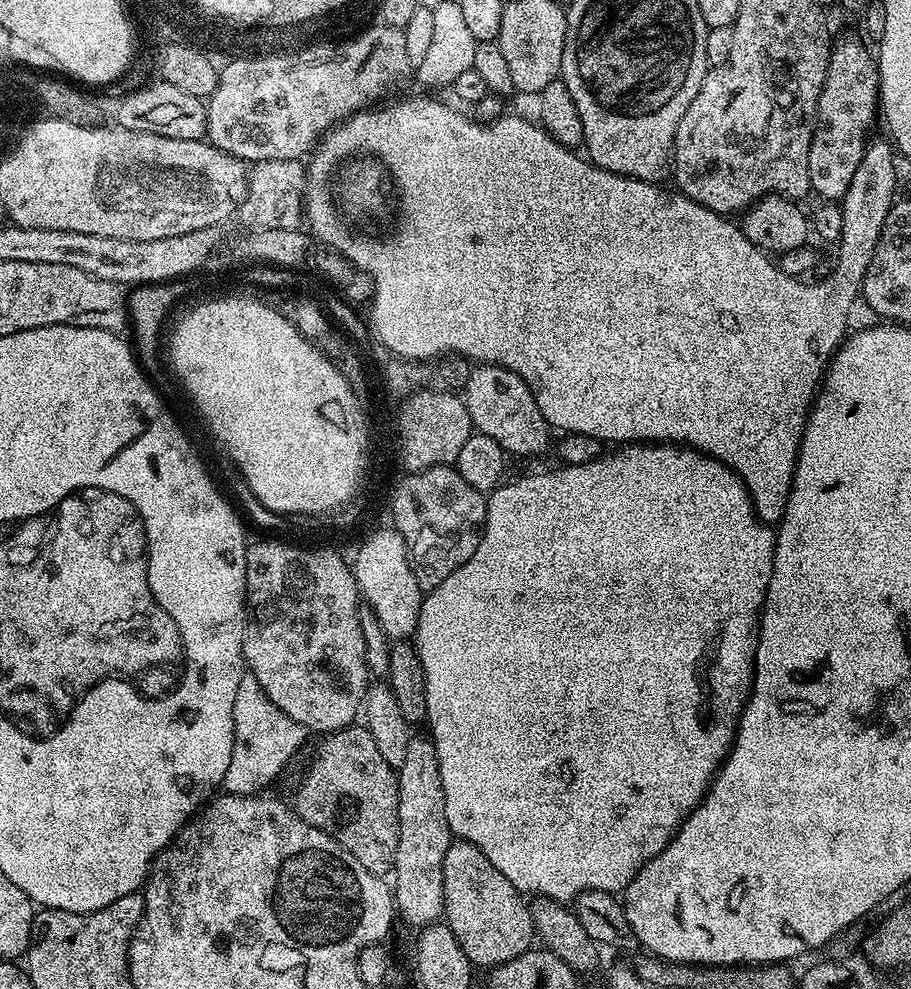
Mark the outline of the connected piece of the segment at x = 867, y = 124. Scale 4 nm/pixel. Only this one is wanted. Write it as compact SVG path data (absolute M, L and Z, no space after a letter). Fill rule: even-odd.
M844 40L833 47L826 82L816 107L816 129L810 142L808 173L811 191L817 192L824 202L843 201L846 190L862 154L867 150L873 135L872 123L878 120L880 107L880 70L875 55L868 53L869 45L856 40Z

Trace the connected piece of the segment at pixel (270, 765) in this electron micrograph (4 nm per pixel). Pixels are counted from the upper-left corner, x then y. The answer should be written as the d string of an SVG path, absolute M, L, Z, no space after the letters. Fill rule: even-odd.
M246 672L234 698L234 750L224 775L223 789L229 795L251 796L261 793L284 768L308 738L306 728L271 702L261 683Z

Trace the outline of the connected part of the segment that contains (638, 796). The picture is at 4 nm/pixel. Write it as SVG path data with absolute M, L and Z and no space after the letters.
M633 442L617 447L612 453L600 455L596 460L588 461L584 465L564 464L557 467L553 472L536 472L533 476L524 476L513 484L501 483L500 487L487 497L488 509L483 530L486 534L486 546L478 553L478 558L470 562L470 566L466 566L458 578L454 578L450 586L433 588L421 599L414 647L426 678L426 728L429 728L427 731L430 733L432 745L436 747L438 770L442 774L442 790L446 794L446 822L450 822L453 837L478 846L478 850L482 850L482 854L490 858L490 866L502 873L509 880L510 886L517 888L521 894L532 898L544 897L559 902L572 902L580 893L590 890L623 893L629 882L638 874L638 870L642 870L642 866L650 862L650 858L654 858L668 846L681 822L700 805L717 770L727 760L728 751L732 748L732 739L736 736L740 712L748 699L748 693L752 690L756 641L760 639L760 614L764 607L764 595L772 577L776 533L756 516L750 494L738 478L738 474L727 468L722 461L705 456L695 448L677 446L671 442Z

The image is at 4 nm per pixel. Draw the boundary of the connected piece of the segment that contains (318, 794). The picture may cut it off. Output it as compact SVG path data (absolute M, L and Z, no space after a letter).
M349 726L323 737L320 749L296 792L294 807L310 826L334 838L368 872L384 878L393 871L398 850L397 769L382 758L364 726Z

